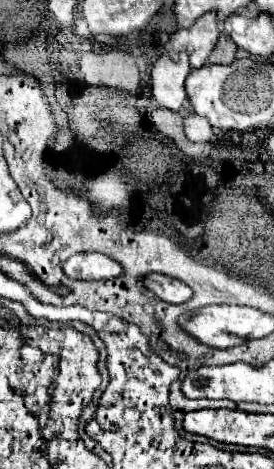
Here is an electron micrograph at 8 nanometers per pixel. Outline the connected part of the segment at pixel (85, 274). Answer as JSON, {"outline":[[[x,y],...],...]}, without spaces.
{"outline":[[[81,252],[63,264],[63,272],[77,280],[111,280],[123,276],[123,266],[105,254]]]}

